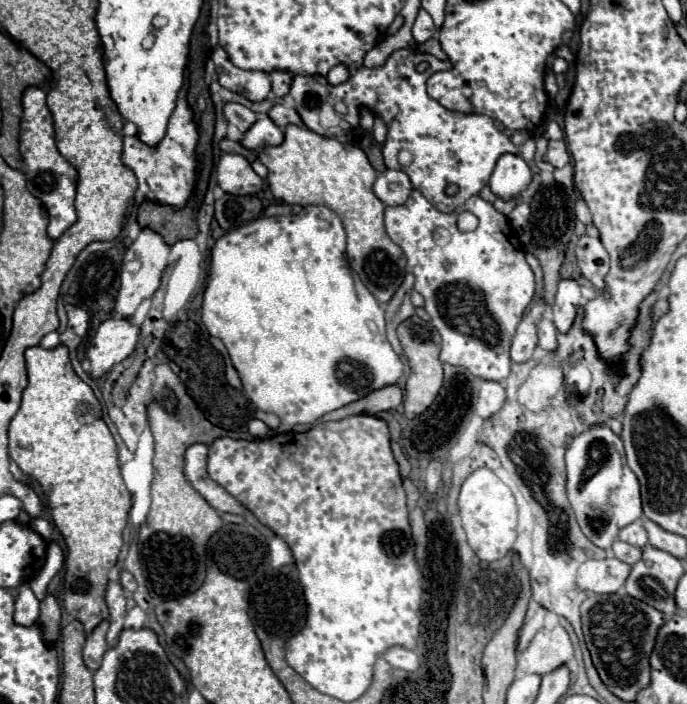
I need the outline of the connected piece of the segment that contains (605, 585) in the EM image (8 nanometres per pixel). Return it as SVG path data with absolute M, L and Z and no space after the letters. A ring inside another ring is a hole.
M604 558L604 560L586 560L576 574L576 586L586 592L594 594L612 594L618 592L632 566L626 562L620 562L616 558Z

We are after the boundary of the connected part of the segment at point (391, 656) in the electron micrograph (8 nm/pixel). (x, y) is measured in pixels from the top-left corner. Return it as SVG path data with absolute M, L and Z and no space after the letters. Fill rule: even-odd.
M392 646L384 654L380 654L378 658L384 658L390 666L400 668L400 670L412 672L412 670L418 668L418 656L416 656L416 652L410 650L410 648L404 648L404 646Z

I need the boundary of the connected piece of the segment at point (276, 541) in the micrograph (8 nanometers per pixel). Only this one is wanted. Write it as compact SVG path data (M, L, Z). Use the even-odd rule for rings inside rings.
M274 536L274 538L268 542L268 546L270 546L270 560L272 560L272 566L274 566L274 568L280 568L280 566L292 562L292 552L290 552L288 544L286 544L282 538Z

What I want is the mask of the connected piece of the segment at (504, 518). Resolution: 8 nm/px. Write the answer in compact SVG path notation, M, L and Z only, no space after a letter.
M488 468L474 470L462 484L458 494L458 512L462 518L462 528L468 536L468 544L480 560L494 562L504 558L516 540L518 510L512 490Z

